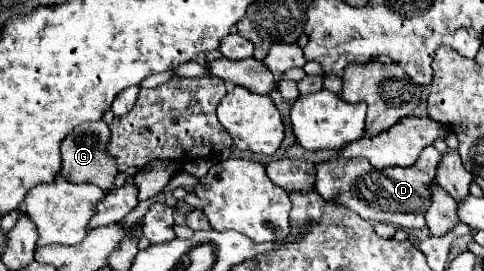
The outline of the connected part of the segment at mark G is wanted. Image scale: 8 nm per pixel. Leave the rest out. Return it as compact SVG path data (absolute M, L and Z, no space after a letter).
M104 122L80 124L62 142L62 172L60 174L68 182L74 182L74 184L92 182L108 192L114 186L116 176L118 176L118 166L116 166L114 156L108 154L108 144L110 144L110 128Z

